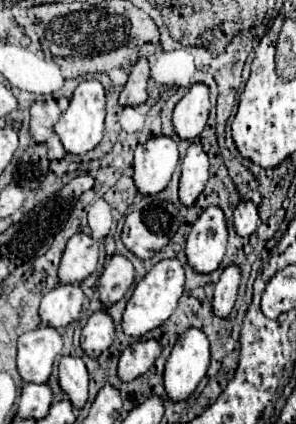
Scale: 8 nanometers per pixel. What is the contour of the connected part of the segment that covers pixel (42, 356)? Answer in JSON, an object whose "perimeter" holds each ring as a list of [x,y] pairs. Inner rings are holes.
{"perimeter":[[[41,325],[35,331],[23,333],[19,337],[17,371],[23,381],[47,383],[53,361],[63,347],[61,333],[49,325]]]}

